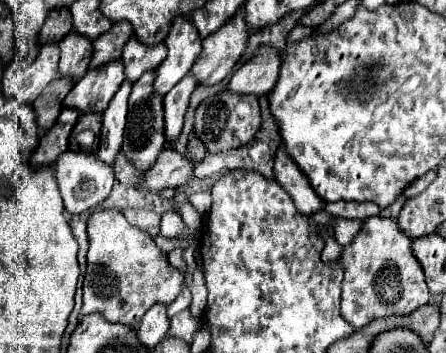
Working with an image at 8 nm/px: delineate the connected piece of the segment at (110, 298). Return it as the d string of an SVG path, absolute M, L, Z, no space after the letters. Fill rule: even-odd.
M103 209L93 213L87 223L87 233L89 253L83 283L83 315L97 311L109 323L135 328L152 305L156 302L169 305L181 293L183 273L173 269L155 241L145 231L129 225L121 211Z

